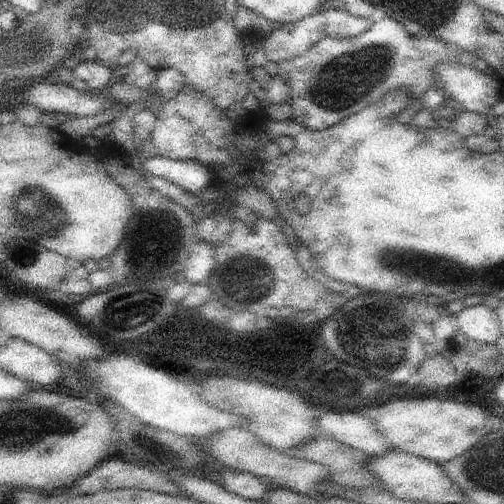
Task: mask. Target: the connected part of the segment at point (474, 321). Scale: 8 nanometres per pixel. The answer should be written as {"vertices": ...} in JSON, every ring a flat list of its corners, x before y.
{"vertices":[[465,304,465,308,453,316,457,320,459,330,473,342,495,344,503,336,499,320,497,320,497,312,483,304,479,306]]}

